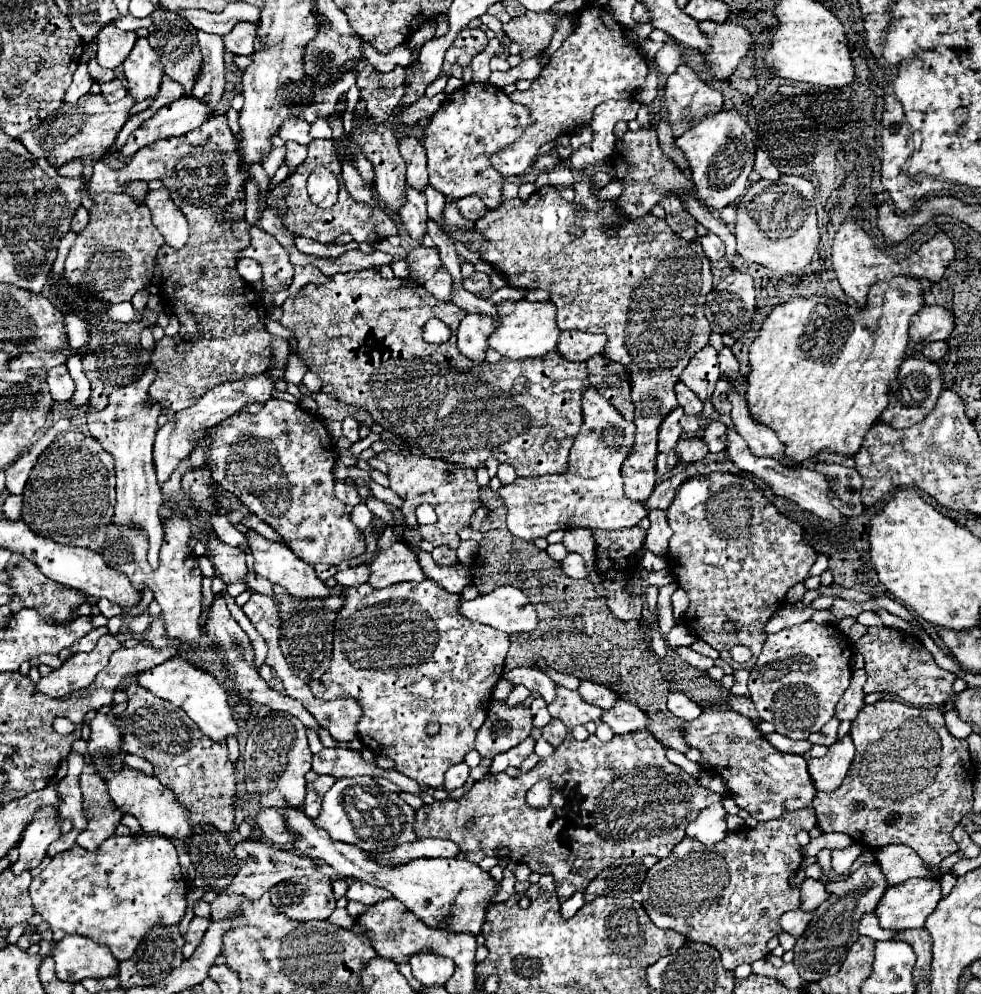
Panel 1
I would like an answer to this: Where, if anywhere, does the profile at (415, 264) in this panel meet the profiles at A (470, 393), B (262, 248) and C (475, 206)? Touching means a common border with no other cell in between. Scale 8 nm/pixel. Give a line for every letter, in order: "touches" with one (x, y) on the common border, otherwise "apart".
A: touches (415, 282)
B: apart
C: apart

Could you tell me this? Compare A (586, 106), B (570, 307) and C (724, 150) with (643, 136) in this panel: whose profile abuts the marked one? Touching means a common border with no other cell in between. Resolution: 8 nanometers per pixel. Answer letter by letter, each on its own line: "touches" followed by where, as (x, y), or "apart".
A: apart
B: touches (626, 218)
C: touches (691, 182)

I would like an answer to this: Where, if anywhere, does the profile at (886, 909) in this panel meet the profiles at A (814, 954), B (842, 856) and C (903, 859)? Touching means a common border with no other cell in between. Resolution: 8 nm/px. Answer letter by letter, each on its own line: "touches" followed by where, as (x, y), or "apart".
A: touches (880, 898)
B: apart
C: touches (915, 877)

